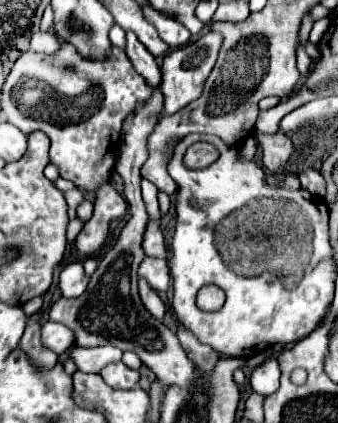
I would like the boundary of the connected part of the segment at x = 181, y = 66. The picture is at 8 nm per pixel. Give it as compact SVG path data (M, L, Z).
M208 32L206 36L202 36L202 38L198 36L198 38L190 40L186 46L180 46L164 56L162 84L160 84L162 94L164 94L164 114L178 112L182 106L190 104L192 100L196 100L202 94L202 86L204 86L206 78L210 76L212 66L216 64L220 46L222 46L222 36L216 32Z

